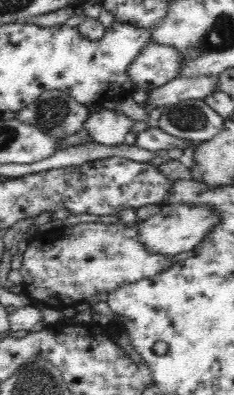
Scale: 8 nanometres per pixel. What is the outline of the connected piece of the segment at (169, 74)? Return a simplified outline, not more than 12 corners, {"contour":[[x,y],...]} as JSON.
{"contour":[[148,43],[128,67],[135,89],[179,77],[182,54]]}

